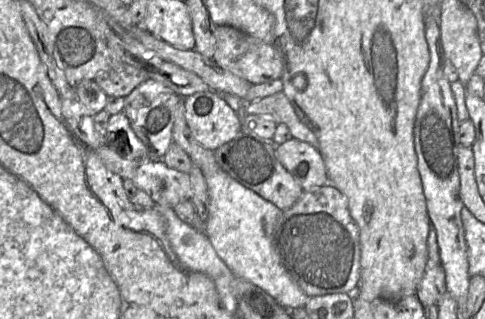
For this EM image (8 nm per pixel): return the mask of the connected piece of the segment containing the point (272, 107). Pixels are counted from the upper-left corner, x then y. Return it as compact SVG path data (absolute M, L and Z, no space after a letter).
M283 91L260 100L245 103L245 111L246 115L264 115L266 119L273 120L276 124L286 125L293 138L307 142L318 149L317 137L298 118Z

